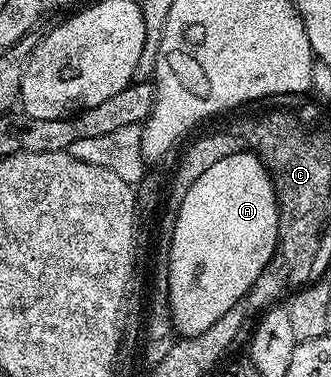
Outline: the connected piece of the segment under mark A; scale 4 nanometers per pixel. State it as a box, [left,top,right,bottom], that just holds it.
[168,152,278,336]

